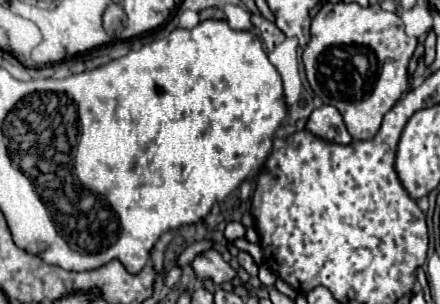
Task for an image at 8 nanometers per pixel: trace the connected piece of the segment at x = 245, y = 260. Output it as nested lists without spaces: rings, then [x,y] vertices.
[[[240,252],[240,254],[238,254],[238,264],[240,264],[250,276],[256,276],[256,274],[258,274],[258,266],[254,264],[254,260],[252,260],[252,256],[250,256],[248,252]]]

